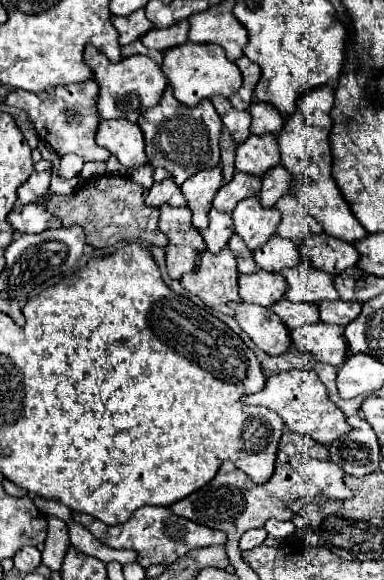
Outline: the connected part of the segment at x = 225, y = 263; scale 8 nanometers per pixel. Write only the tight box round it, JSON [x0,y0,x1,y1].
[180,248,240,308]

